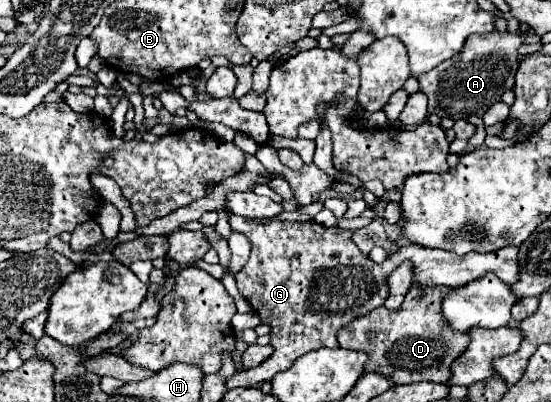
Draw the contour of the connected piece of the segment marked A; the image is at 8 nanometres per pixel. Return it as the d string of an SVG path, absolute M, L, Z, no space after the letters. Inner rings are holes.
M492 31L488 37L468 37L464 51L456 57L440 63L436 69L418 75L420 91L428 95L428 113L438 117L450 117L454 121L470 115L482 117L502 93L514 87L514 75L518 69L518 47L524 43L524 35L510 31Z

